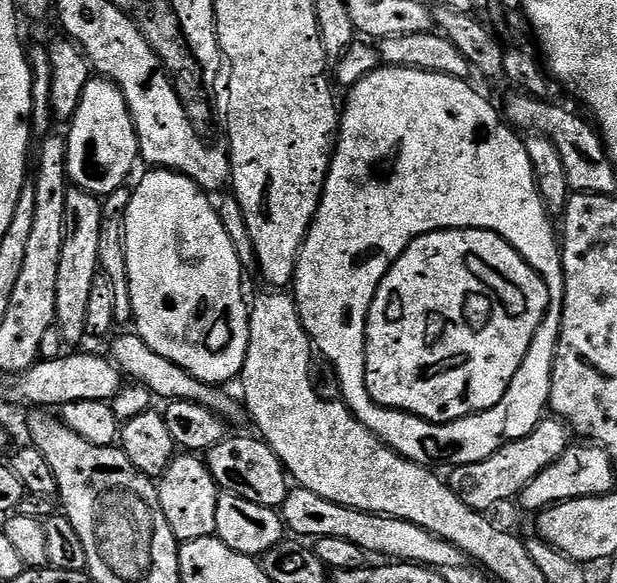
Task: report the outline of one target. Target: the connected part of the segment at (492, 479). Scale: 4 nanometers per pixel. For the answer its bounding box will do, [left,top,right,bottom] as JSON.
[448,417,572,513]

